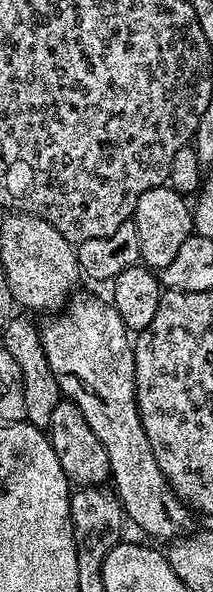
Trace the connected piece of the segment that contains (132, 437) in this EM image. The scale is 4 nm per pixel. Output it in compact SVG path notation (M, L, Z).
M74 292L65 308L54 312L48 318L50 321L40 326L47 363L55 371L62 394L83 411L83 419L99 435L99 443L103 443L109 456L111 485L124 516L153 537L183 537L194 528L195 513L179 499L163 471L159 471L155 451L147 443L147 431L143 431L137 406L131 334L112 303L81 292Z

